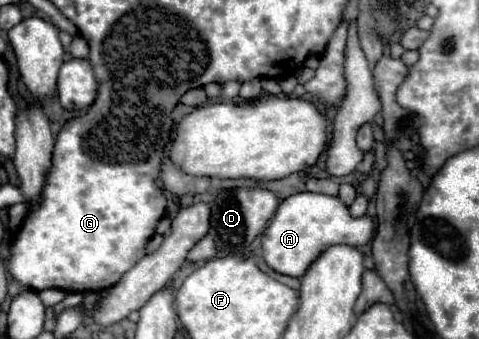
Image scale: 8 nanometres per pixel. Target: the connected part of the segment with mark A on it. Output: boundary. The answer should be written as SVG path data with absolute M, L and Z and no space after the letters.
M297 193L281 201L277 213L265 227L261 237L261 255L273 271L289 277L301 277L305 267L317 259L317 251L321 251L325 243L357 243L357 247L361 247L373 237L373 227L375 223L369 217L351 217L347 205L339 197Z

